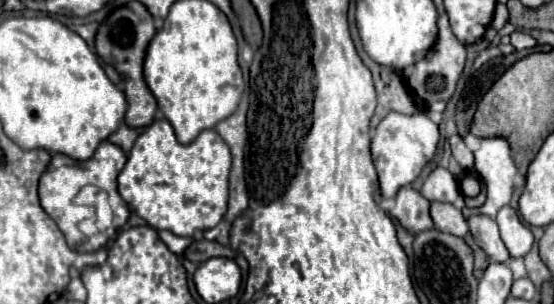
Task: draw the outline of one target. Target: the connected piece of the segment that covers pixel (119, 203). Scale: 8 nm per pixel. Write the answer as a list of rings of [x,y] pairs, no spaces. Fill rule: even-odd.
[[[103,141],[103,143],[97,147],[95,155],[93,155],[91,159],[87,159],[87,161],[77,161],[77,159],[71,159],[71,157],[67,157],[67,155],[61,155],[61,153],[55,153],[55,155],[53,155],[47,171],[41,175],[41,181],[39,181],[39,199],[41,199],[41,207],[45,209],[45,213],[47,213],[47,215],[57,223],[57,227],[63,231],[63,235],[65,235],[65,239],[67,239],[67,245],[69,245],[71,249],[75,249],[75,251],[97,251],[97,249],[101,249],[101,247],[111,239],[111,235],[113,235],[117,229],[121,229],[121,227],[125,225],[125,221],[127,221],[127,217],[129,217],[129,207],[127,207],[127,203],[121,199],[121,195],[119,195],[119,191],[117,191],[117,175],[119,175],[119,171],[123,169],[125,161],[127,161],[127,155],[121,151],[121,147],[117,147],[117,145],[109,143],[109,141]],[[85,185],[103,187],[103,189],[107,191],[107,195],[109,195],[109,205],[111,205],[113,215],[115,215],[111,229],[105,229],[103,233],[91,235],[91,237],[89,237],[89,245],[85,245],[85,243],[87,243],[87,237],[79,231],[77,223],[79,223],[81,219],[89,217],[93,211],[91,211],[89,207],[77,207],[77,205],[71,203],[71,199],[75,197],[75,193],[77,193],[81,187],[85,187]]]

